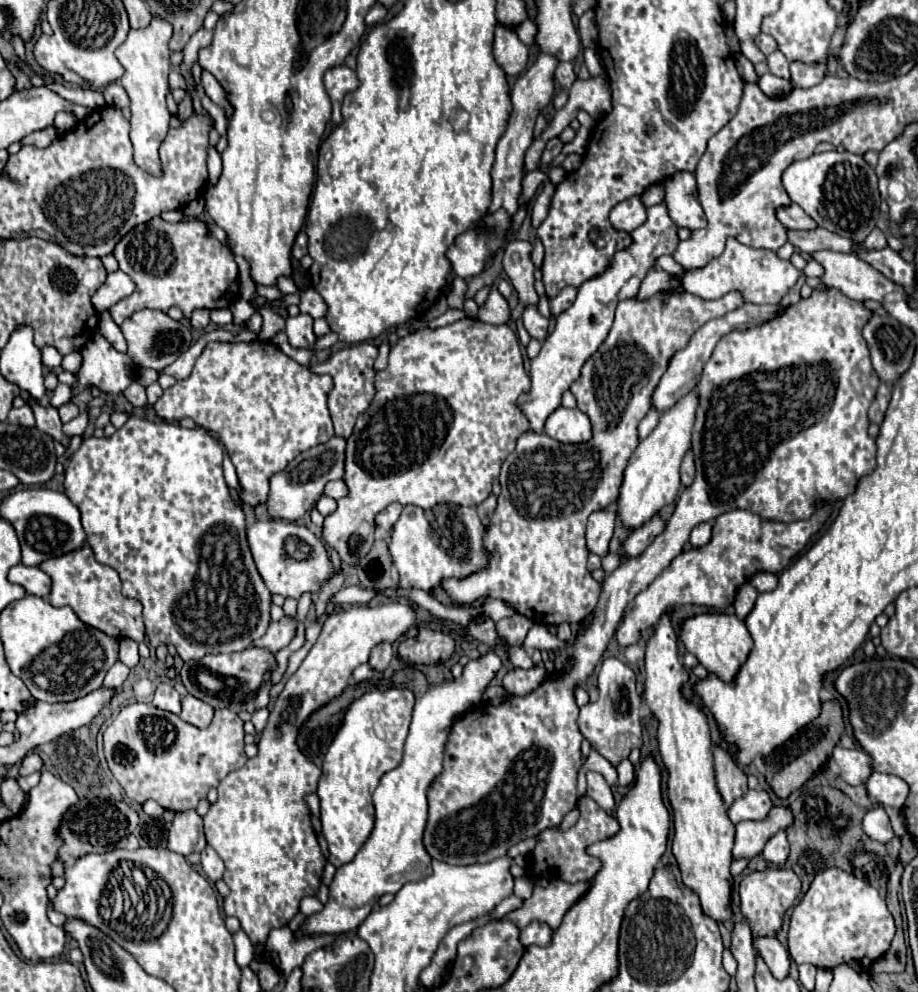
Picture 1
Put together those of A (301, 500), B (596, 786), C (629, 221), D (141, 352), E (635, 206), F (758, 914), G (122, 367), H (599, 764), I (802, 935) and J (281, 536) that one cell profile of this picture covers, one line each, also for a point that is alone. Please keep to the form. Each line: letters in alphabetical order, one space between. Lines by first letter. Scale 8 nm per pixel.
A
B
C E
D
F
G
H
I
J

